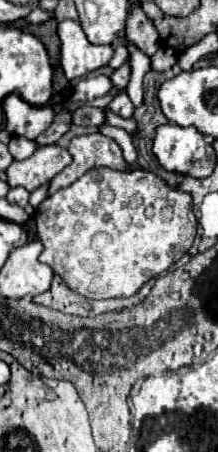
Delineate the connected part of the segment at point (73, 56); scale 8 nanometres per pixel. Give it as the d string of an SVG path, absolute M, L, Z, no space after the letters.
M66 19L58 25L58 37L62 41L60 61L66 77L72 81L84 77L110 63L114 55L112 45L94 45L86 39L80 23Z

